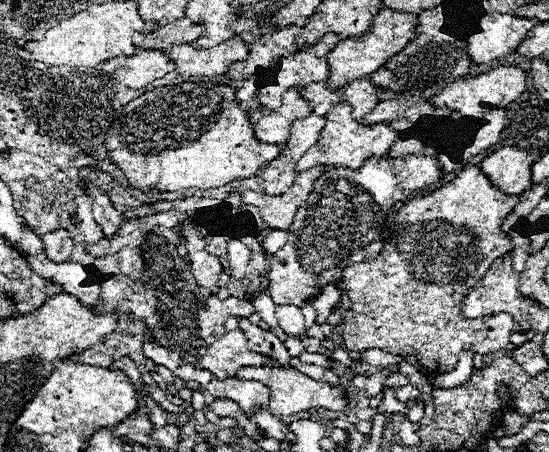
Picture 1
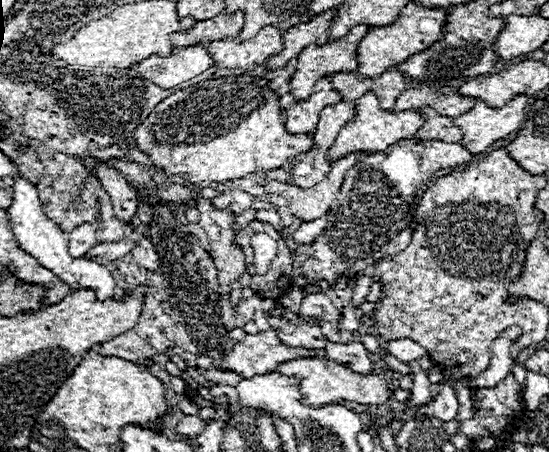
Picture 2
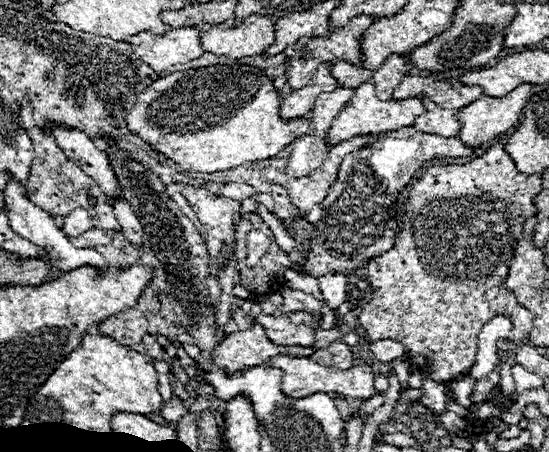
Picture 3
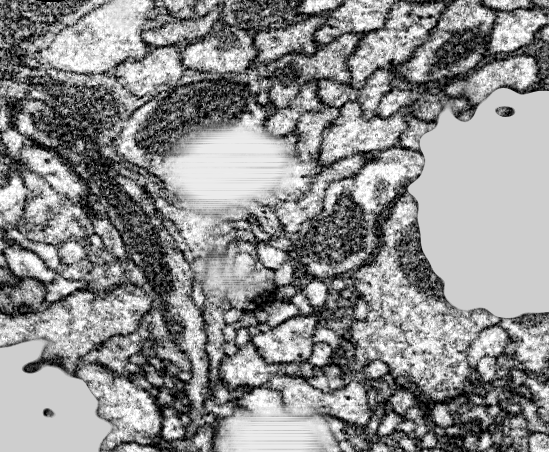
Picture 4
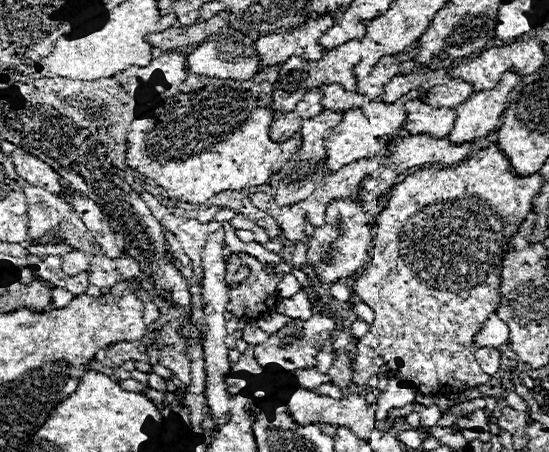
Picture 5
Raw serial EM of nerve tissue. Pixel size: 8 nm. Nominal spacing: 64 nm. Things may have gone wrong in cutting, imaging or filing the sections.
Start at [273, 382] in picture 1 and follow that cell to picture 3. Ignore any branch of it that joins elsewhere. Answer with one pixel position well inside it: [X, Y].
[303, 378]

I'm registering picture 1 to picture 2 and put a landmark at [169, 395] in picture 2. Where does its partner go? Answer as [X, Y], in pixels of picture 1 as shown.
[145, 398]

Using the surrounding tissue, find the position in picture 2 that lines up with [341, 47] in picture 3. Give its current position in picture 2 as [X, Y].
[345, 54]

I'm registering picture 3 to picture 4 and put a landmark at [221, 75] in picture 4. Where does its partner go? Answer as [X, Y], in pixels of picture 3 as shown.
[243, 55]

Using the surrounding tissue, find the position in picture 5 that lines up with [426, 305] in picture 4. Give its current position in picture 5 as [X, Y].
[426, 296]

